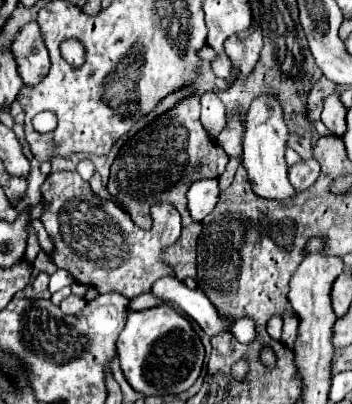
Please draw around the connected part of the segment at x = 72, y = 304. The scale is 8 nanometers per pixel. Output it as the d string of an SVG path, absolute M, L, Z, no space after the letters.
M74 294L60 302L60 310L62 310L64 314L76 314L76 312L80 312L84 306L86 306L86 302L84 302L80 296L74 296Z

